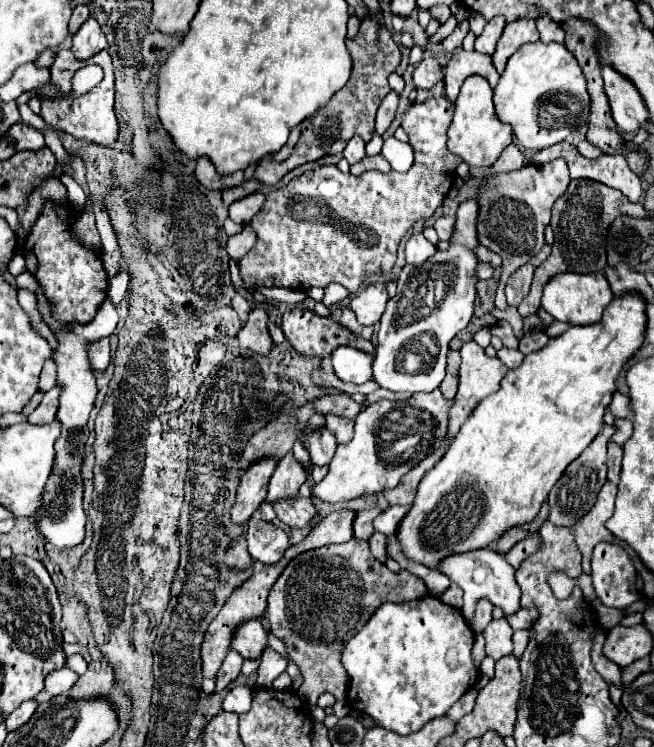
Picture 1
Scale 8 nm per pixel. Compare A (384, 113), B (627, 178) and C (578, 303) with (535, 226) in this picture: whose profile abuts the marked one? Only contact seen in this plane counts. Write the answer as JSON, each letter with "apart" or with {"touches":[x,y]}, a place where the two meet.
{"A":"apart","B":{"touches":[554,159]},"C":"apart"}

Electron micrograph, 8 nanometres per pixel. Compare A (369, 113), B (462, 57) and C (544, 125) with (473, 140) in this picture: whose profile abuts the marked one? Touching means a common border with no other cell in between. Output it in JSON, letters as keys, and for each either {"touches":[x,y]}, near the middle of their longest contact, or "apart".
{"A":"apart","B":{"touches":[467,78]},"C":{"touches":[497,114]}}

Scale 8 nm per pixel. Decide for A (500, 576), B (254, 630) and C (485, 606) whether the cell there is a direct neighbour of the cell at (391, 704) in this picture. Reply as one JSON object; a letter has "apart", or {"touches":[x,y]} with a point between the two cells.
{"A":{"touches":[463,615]},"B":"apart","C":{"touches":[471,628]}}

